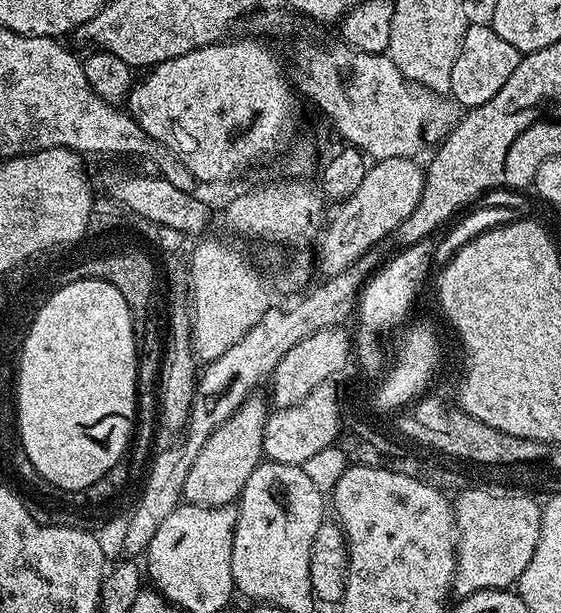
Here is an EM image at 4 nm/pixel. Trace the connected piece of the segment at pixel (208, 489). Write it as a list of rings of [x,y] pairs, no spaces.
[[[260,394],[249,396],[233,416],[226,418],[226,422],[222,422],[222,426],[218,426],[206,438],[206,444],[202,446],[186,476],[183,499],[187,503],[203,508],[222,508],[239,501],[240,492],[246,486],[246,478],[254,474],[264,456],[264,427],[270,415],[269,401],[265,397],[264,400]]]

